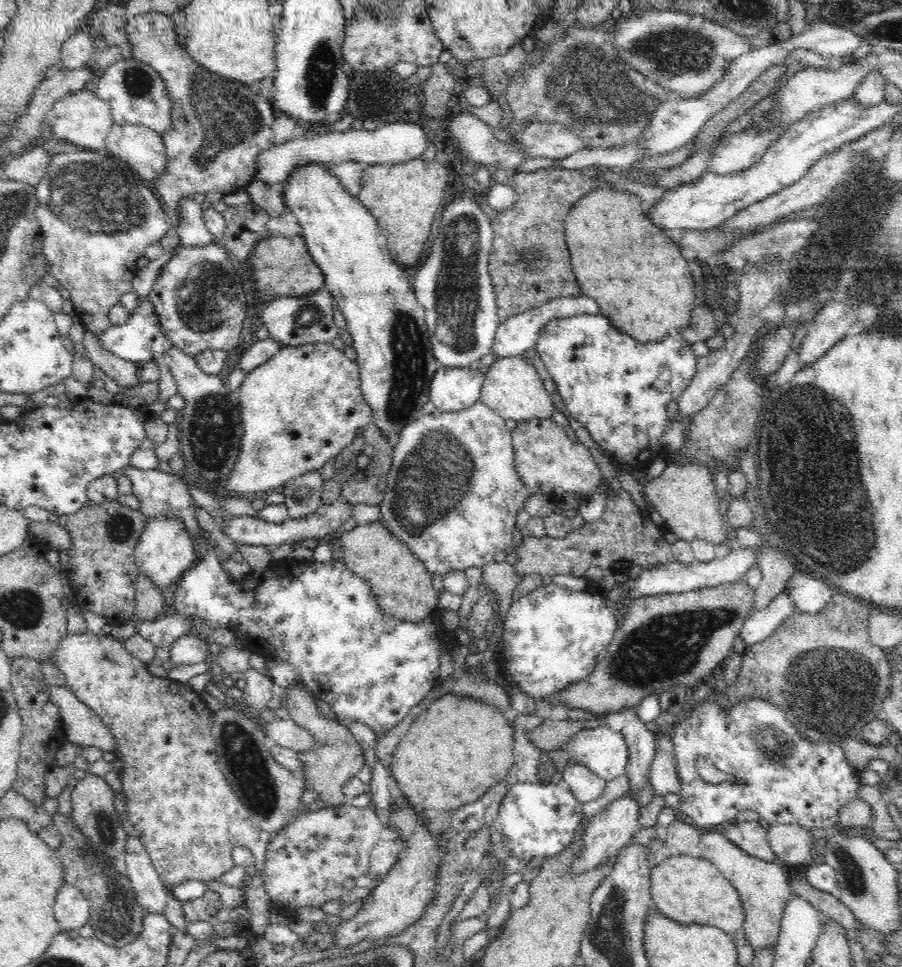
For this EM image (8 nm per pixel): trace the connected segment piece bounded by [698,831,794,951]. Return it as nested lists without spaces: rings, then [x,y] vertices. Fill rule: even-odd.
[[[702,831],[698,844],[702,849],[702,858],[716,865],[730,881],[740,895],[745,919],[742,925],[745,937],[750,946],[756,950],[775,948],[780,934],[780,922],[784,914],[786,902],[794,895],[788,882],[787,870],[782,863],[764,862],[759,858],[746,854],[740,850],[726,835],[720,832]]]

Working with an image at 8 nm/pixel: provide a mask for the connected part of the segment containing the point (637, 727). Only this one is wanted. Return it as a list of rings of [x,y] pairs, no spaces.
[[[624,708],[622,714],[628,718],[628,724],[622,731],[628,744],[628,762],[625,775],[630,783],[629,794],[642,792],[650,782],[650,766],[656,756],[656,740],[646,724],[638,718],[635,708]]]

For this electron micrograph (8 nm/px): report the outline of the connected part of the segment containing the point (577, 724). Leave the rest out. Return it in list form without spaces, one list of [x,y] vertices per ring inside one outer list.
[[[547,718],[530,732],[530,741],[541,751],[549,753],[551,750],[560,749],[572,736],[582,732],[584,723],[583,720],[569,718],[561,721]]]

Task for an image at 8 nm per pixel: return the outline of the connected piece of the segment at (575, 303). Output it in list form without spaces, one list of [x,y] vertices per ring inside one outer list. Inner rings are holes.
[[[588,296],[562,297],[546,302],[542,306],[526,312],[508,317],[504,322],[500,323],[494,334],[494,344],[492,344],[492,353],[499,357],[520,356],[529,348],[535,346],[540,331],[549,320],[562,318],[579,314],[600,314],[598,304],[588,298]]]

